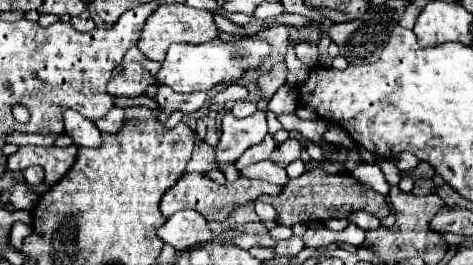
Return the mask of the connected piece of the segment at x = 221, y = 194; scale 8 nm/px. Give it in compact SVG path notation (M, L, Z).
M189 173L183 175L179 179L179 183L175 187L171 187L163 199L161 199L161 213L165 217L171 217L175 211L181 209L195 209L199 211L207 221L225 221L235 207L247 205L251 201L255 201L255 179L247 179L247 177L239 177L235 183L227 183L227 185L217 185L215 181L211 181L207 175L197 175L197 173Z

